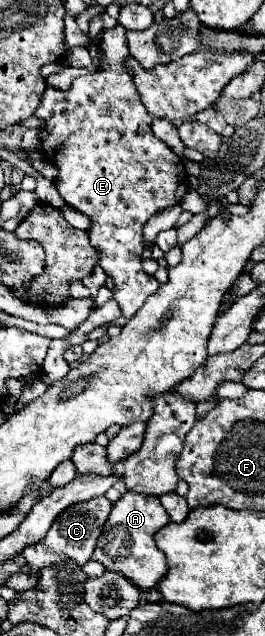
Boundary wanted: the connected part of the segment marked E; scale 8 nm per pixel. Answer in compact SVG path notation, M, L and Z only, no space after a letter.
M117 23L113 29L105 29L101 35L101 47L105 53L107 69L99 69L89 77L77 77L69 91L47 87L35 115L45 119L45 127L41 131L41 151L59 167L55 187L71 207L91 217L93 225L87 233L93 241L93 247L101 251L99 265L115 281L115 301L121 307L123 319L131 319L145 303L145 299L159 289L159 281L147 275L141 267L143 225L151 215L177 205L187 193L189 181L181 157L177 157L167 143L151 133L153 117L149 111L145 111L135 83L123 65L123 59L129 55L127 29L121 27L121 23Z

